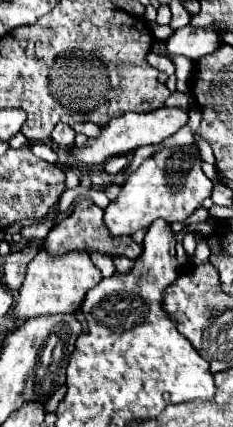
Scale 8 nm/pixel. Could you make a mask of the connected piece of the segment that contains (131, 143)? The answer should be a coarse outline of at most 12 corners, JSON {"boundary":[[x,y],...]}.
{"boundary":[[181,109],[125,113],[71,161],[93,167],[157,145],[187,123]]}

